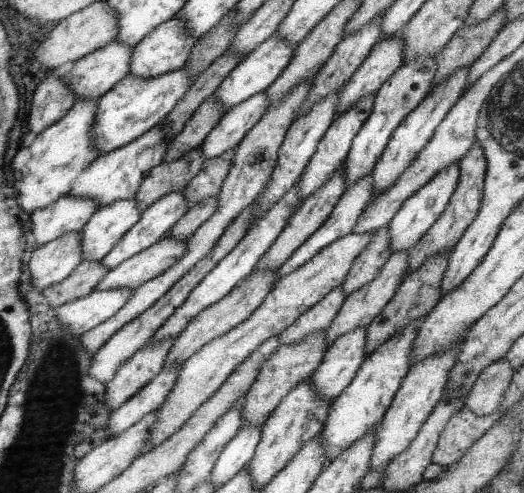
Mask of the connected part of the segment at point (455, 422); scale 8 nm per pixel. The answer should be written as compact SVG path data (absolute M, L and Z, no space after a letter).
M462 407L440 433L432 462L444 467L460 462L462 456L502 417L499 411L480 416L472 409Z

